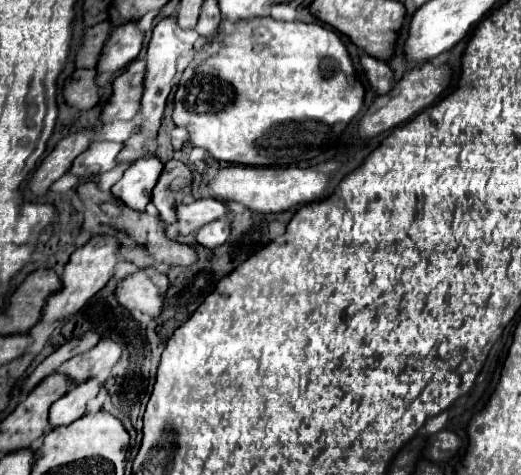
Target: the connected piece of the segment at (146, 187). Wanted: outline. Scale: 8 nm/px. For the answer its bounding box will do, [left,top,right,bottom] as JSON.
[112,155,164,211]

